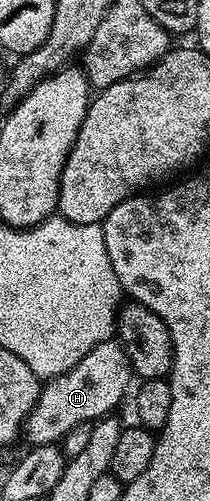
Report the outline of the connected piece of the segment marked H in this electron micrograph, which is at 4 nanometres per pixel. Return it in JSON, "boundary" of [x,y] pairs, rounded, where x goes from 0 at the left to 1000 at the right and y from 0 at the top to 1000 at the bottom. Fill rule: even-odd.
{"boundary":[[[524,675],[448,689],[448,697],[410,705],[410,713],[390,713],[390,721],[352,729],[352,737],[267,749],[195,770],[181,800],[133,826],[124,876],[133,868],[138,886],[152,888],[281,886],[305,868],[352,856],[352,848],[443,846],[462,836],[538,826],[557,818],[548,812],[586,800],[610,770],[614,780],[633,770],[629,762],[638,764],[629,733],[610,727],[576,685]]]}

